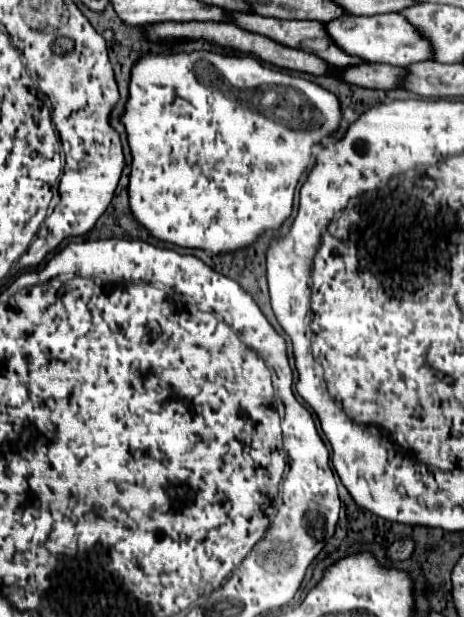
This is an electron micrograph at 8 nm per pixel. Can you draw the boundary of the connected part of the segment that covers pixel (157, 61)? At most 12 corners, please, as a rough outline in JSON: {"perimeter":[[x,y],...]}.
{"perimeter":[[147,52],[129,208],[233,254],[279,230],[339,98],[257,56]]}

